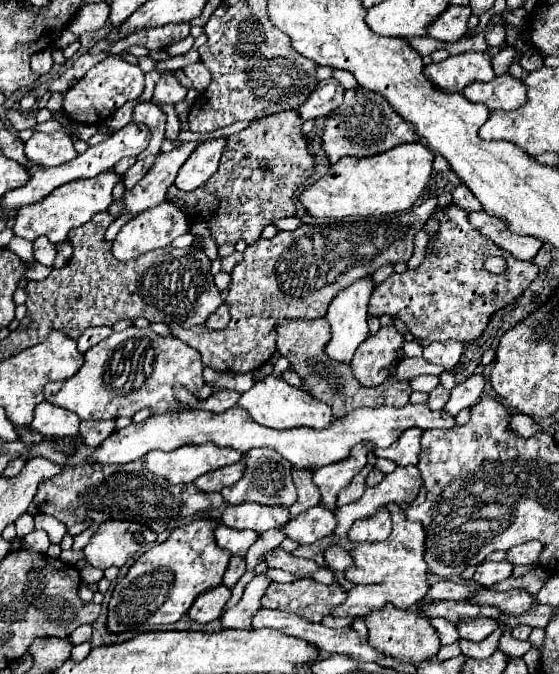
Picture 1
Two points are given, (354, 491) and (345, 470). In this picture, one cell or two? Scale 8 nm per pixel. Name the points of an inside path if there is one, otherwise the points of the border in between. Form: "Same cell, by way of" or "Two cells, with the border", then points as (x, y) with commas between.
Two cells, with the border (338, 507), (337, 498), (339, 492), (343, 491), (347, 486), (349, 486), (349, 484), (351, 484), (351, 482), (353, 481), (353, 478), (368, 463)

